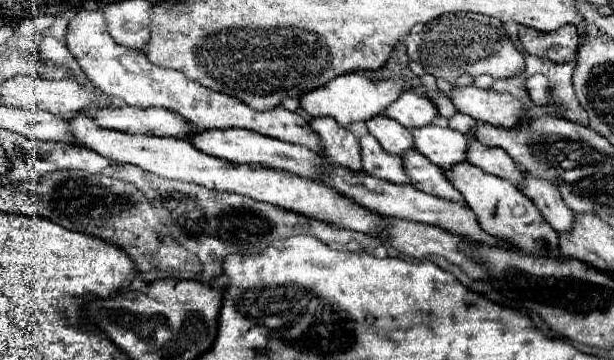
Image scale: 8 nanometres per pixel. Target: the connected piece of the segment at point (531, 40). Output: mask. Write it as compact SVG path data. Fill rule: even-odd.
M570 24L554 30L554 32L540 32L528 26L518 28L518 38L526 52L548 58L552 62L572 62L576 60L576 50L578 50L578 30Z

